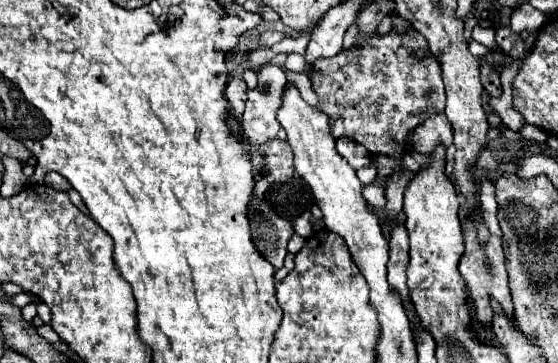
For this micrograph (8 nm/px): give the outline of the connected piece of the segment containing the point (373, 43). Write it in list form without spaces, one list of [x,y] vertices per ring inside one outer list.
[[[409,30],[405,34],[389,32],[385,36],[373,34],[367,42],[363,42],[359,50],[349,48],[345,52],[339,52],[337,56],[321,58],[319,62],[313,62],[309,80],[319,98],[317,110],[329,116],[333,138],[351,138],[356,143],[363,144],[371,154],[401,158],[407,152],[407,134],[429,116],[443,112],[445,92],[439,62],[429,56],[427,40],[415,30]]]

